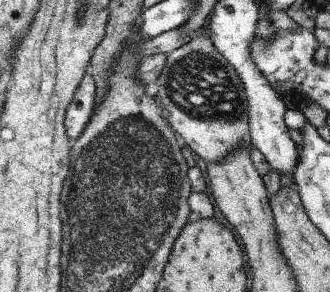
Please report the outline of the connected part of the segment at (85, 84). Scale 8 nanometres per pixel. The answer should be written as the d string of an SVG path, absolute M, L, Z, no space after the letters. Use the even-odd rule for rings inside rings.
M87 73L65 113L65 130L73 142L78 139L91 120L91 115L95 111L95 93L95 81L92 74Z

